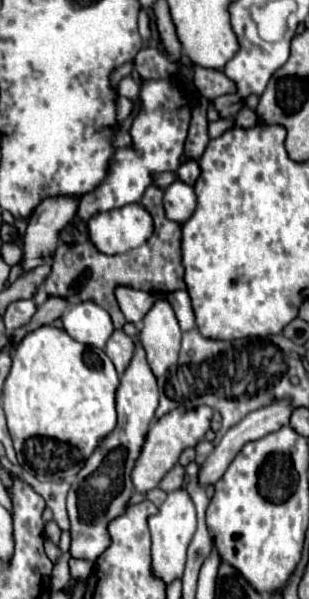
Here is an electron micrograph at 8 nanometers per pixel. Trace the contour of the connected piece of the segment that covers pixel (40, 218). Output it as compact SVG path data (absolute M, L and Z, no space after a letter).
M60 194L48 196L36 206L24 234L24 270L32 270L52 260L58 232L74 218L78 202L78 196Z

